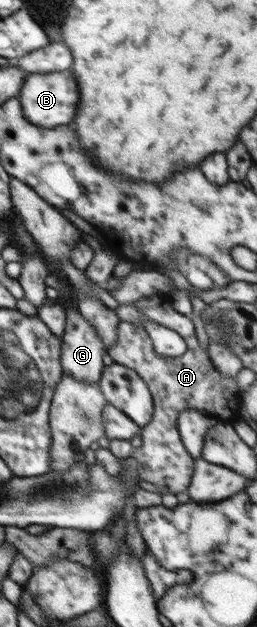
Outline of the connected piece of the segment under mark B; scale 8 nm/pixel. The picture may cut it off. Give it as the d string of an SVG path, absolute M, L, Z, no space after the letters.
M70 70L52 72L52 74L30 74L24 80L24 86L17 96L21 102L23 115L40 128L54 128L72 123L74 110L78 106L78 86Z

